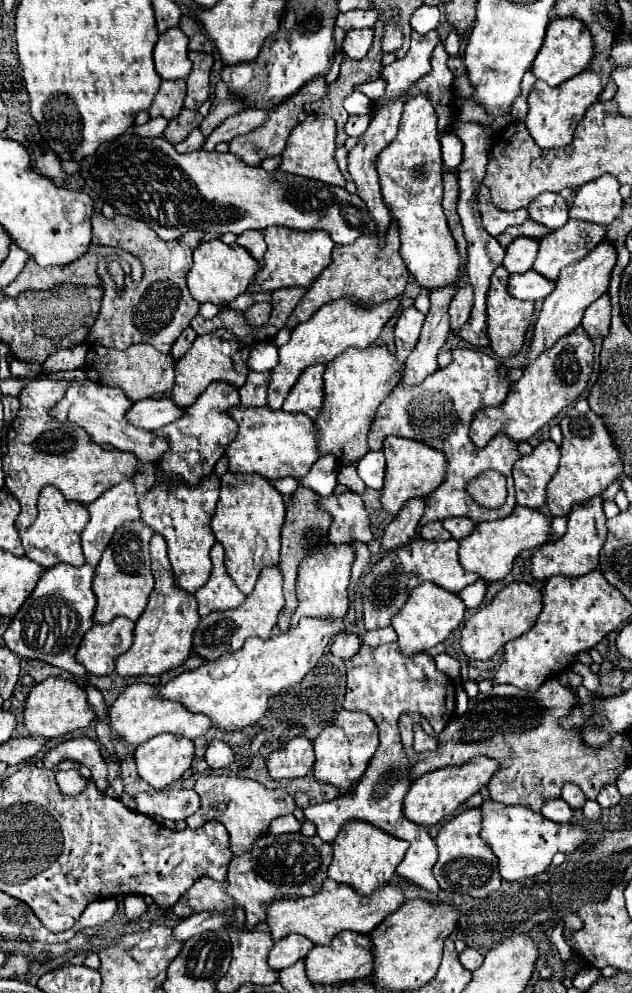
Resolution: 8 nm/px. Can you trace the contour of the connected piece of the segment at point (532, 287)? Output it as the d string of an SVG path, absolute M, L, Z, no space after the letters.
M536 270L524 274L510 274L508 292L518 300L542 300L554 290L554 282L540 276Z

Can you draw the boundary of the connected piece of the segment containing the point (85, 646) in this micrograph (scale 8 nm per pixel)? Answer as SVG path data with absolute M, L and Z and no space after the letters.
M116 618L110 624L94 624L82 638L76 660L94 676L112 674L116 658L132 644L132 630L134 622L126 618Z

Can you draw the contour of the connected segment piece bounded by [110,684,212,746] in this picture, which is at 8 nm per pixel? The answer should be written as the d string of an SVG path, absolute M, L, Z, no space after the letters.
M132 684L128 686L118 698L116 702L110 706L110 726L118 732L118 736L128 744L128 746L140 746L142 742L146 742L152 736L158 736L162 732L170 732L170 734L180 734L186 736L190 740L204 736L212 722L210 718L202 716L202 714L192 714L188 712L182 704L178 702L170 702L170 700L160 700L156 698L156 692L152 686L148 684Z

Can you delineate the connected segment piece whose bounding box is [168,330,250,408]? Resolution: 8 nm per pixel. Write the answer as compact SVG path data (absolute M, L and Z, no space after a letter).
M214 330L214 332L208 332L208 334L196 336L190 350L174 366L176 380L174 380L174 388L168 396L180 408L188 408L216 380L232 384L234 388L240 388L246 380L246 374L248 374L248 368L246 368L248 352L250 352L250 346L242 344L234 336L234 332L230 332L230 330Z

